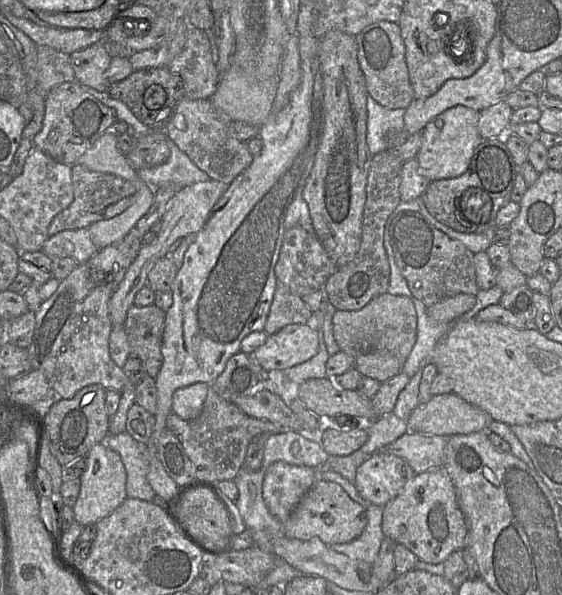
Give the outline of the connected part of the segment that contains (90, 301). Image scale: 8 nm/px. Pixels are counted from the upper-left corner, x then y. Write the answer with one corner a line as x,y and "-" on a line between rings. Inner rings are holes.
78,263
69,276
59,282
57,290
42,301
34,312
35,328
31,344
27,348
31,366
46,375
51,390
62,399
71,399
82,388
94,384
121,393
130,382
123,369
111,359
109,352
109,335
112,329
109,302
113,292
114,287
109,284
94,284
88,265

